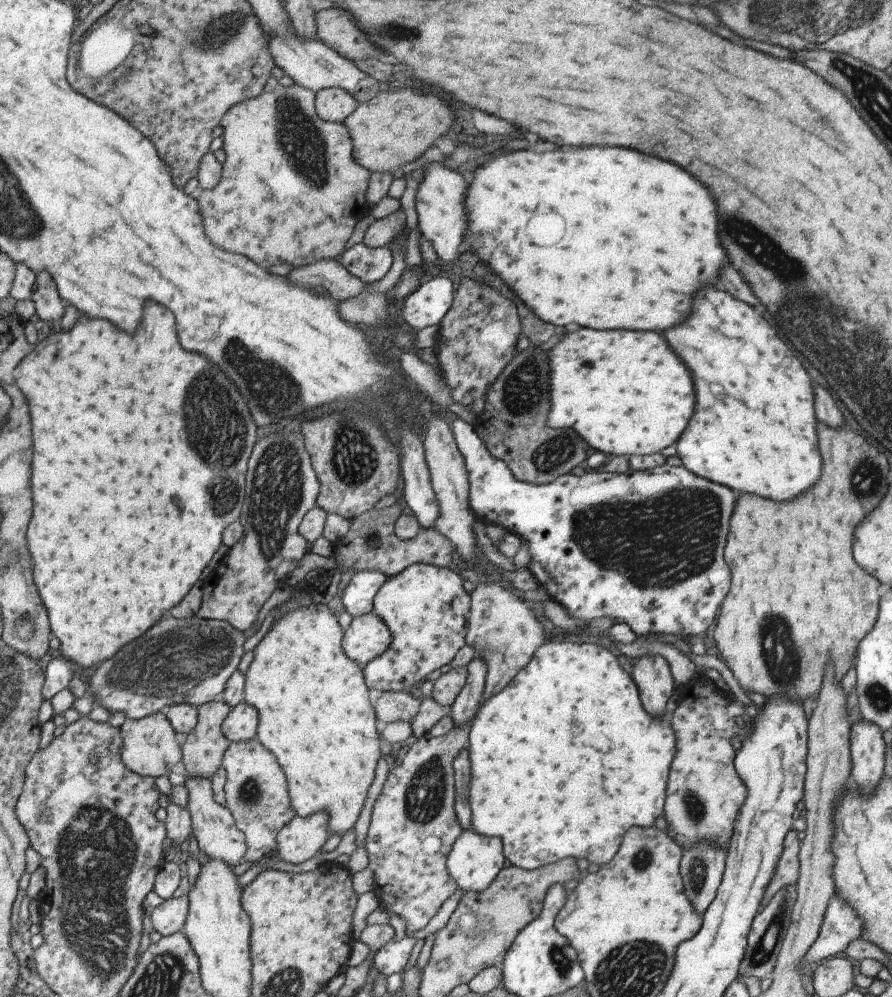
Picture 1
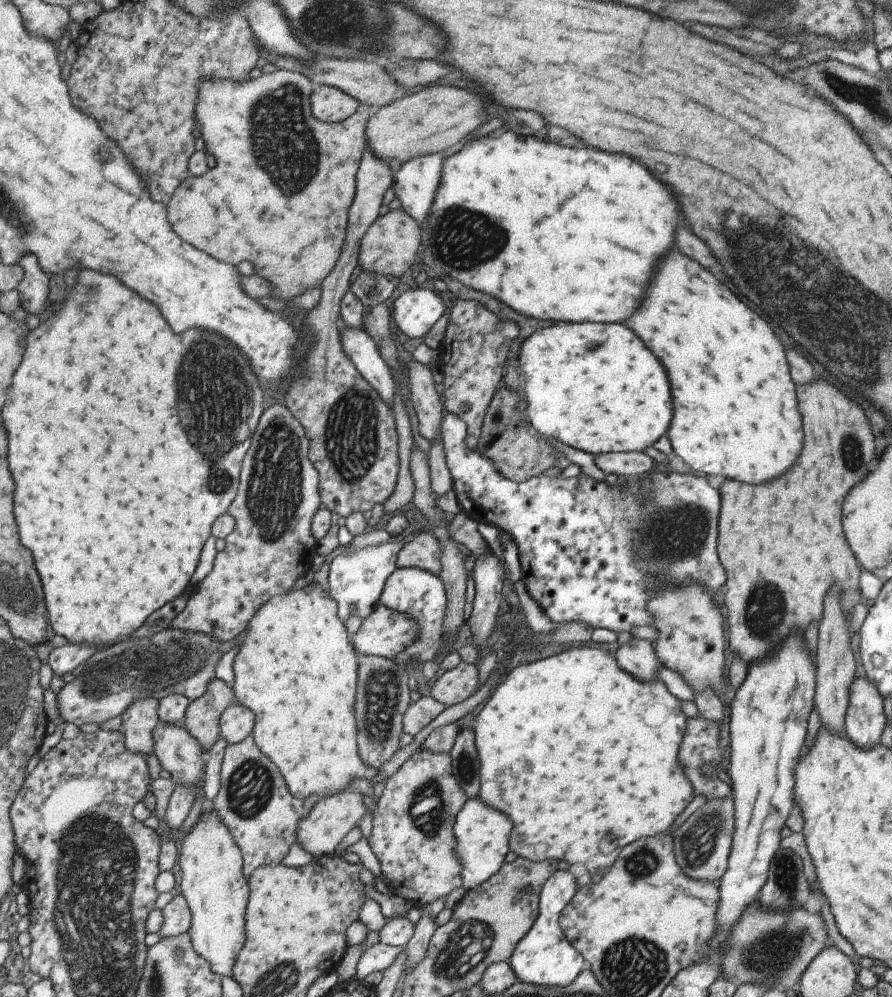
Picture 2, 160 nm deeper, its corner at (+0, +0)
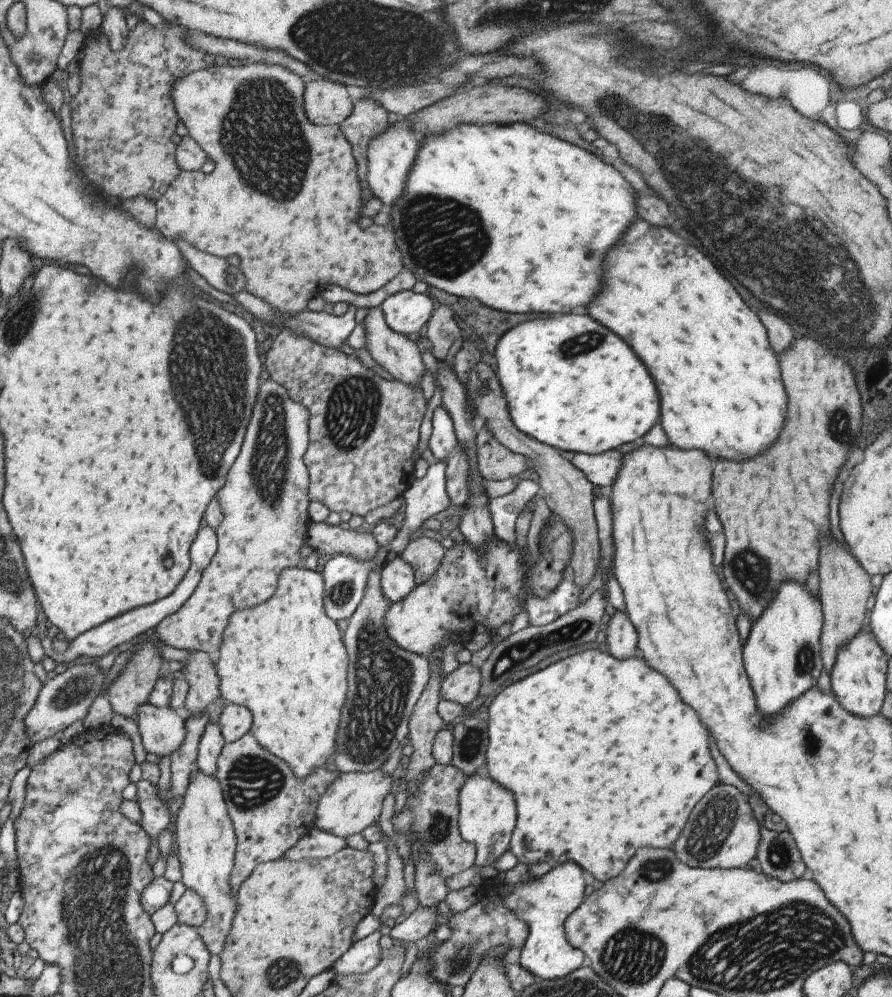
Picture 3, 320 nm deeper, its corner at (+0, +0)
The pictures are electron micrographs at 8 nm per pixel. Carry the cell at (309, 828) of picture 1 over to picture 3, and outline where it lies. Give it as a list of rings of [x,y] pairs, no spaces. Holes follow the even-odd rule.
[[[380,768],[369,772],[339,773],[319,797],[314,826],[341,838],[360,832],[377,821],[381,801],[397,783],[396,774],[384,774]]]

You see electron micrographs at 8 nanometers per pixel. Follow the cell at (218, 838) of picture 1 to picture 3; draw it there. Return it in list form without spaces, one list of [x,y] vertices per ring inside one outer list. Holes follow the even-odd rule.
[[[149,702],[141,703],[134,714],[134,721],[146,753],[151,752],[156,756],[163,756],[165,754],[170,756],[170,752],[176,749],[183,740],[184,720],[169,706],[156,707]]]

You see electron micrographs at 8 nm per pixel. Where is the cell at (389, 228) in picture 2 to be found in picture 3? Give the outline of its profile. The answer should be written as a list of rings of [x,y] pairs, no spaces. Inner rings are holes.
[[[246,61],[244,64],[215,62],[214,65],[181,75],[176,81],[173,81],[170,84],[168,95],[175,114],[187,128],[188,136],[199,145],[199,148],[206,154],[206,158],[213,162],[213,170],[208,174],[202,174],[199,171],[180,171],[155,203],[155,227],[164,238],[183,239],[201,252],[219,258],[227,258],[227,256],[235,254],[241,260],[239,268],[245,278],[244,289],[267,303],[272,311],[276,312],[276,322],[273,326],[278,328],[282,325],[281,319],[301,312],[306,308],[307,300],[323,290],[325,286],[335,284],[349,292],[366,295],[369,292],[375,292],[377,288],[381,288],[388,280],[391,280],[395,274],[404,270],[399,251],[394,243],[394,231],[388,224],[376,225],[372,223],[365,229],[361,229],[357,225],[358,209],[362,202],[362,186],[357,176],[358,168],[350,144],[337,125],[312,125],[306,119],[302,107],[303,89],[304,83],[299,75],[294,75],[281,65],[273,63],[266,65],[261,61]]]

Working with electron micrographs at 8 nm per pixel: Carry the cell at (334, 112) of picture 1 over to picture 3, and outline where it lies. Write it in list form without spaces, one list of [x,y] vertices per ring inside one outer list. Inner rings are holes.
[[[313,78],[304,84],[302,107],[312,125],[338,125],[353,108],[353,94],[345,85]]]

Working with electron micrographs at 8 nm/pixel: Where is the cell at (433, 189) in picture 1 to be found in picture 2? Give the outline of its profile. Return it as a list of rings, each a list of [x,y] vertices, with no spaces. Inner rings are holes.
[[[439,153],[426,154],[406,160],[392,176],[391,188],[403,212],[417,224],[429,217],[435,189],[442,178]]]

